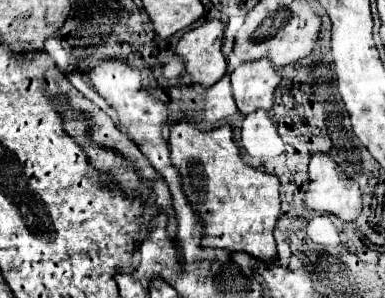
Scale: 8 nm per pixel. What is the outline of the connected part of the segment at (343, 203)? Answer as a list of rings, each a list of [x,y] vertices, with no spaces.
[[[315,154],[309,162],[309,188],[305,192],[305,208],[321,214],[333,214],[341,222],[353,222],[361,214],[361,190],[355,180],[349,180],[329,154]]]

